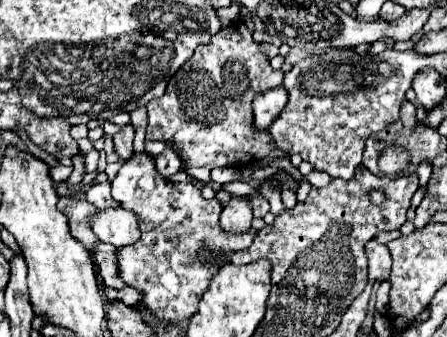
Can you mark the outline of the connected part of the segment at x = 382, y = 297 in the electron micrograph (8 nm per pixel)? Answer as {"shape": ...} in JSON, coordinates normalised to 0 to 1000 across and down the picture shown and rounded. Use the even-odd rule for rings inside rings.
{"shape":[[[857,831],[852,843],[848,843],[848,855],[843,855],[843,920],[861,938],[861,926],[866,926],[866,896],[870,896],[870,855],[875,855],[875,843],[870,843],[870,831]]]}

